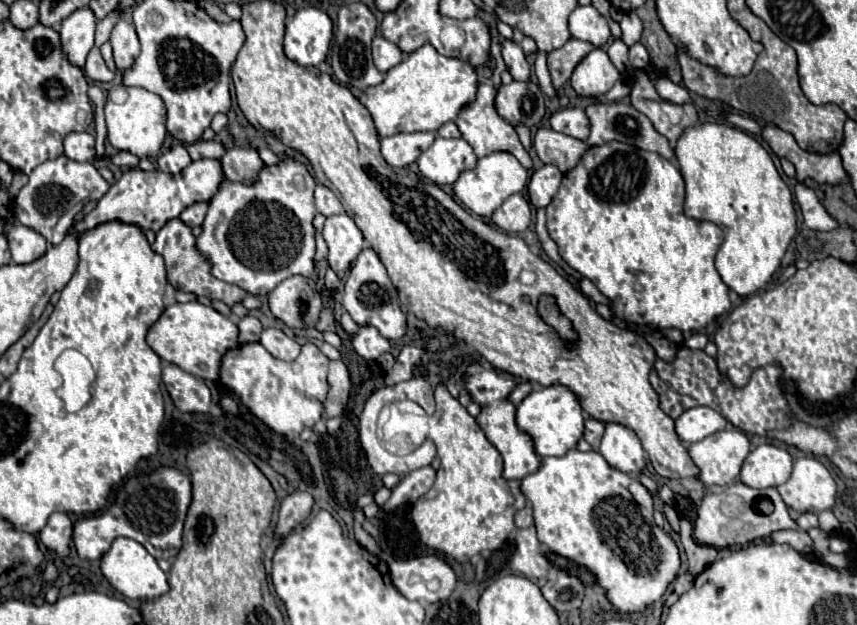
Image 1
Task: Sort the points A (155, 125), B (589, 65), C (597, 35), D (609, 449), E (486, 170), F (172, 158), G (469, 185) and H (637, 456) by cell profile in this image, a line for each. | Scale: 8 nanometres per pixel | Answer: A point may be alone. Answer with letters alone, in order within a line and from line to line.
A
B
C
D H
E G
F

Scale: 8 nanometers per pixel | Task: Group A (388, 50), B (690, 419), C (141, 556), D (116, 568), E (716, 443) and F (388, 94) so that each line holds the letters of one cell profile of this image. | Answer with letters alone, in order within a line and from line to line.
A
B
C D
E
F

